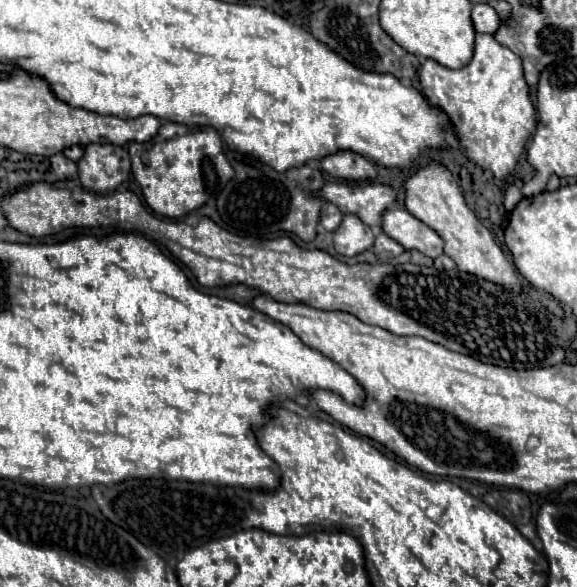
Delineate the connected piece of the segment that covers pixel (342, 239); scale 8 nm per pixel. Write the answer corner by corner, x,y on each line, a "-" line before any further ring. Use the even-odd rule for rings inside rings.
347,214
341,226
333,232
333,244
337,254
349,258
369,250
373,246
373,240
375,240
373,230
353,214

